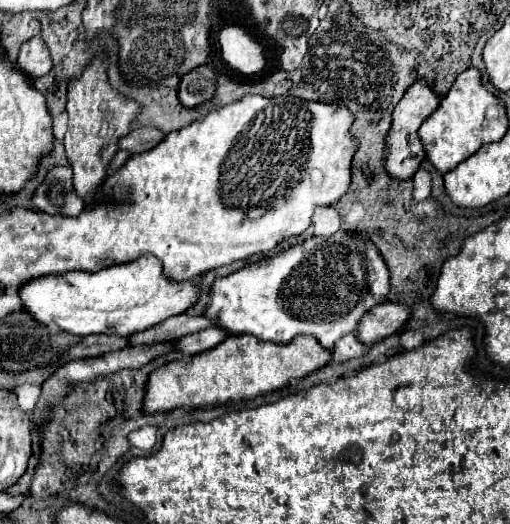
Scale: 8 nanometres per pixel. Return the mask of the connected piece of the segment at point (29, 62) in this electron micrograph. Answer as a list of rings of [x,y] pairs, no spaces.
[[[28,39],[28,43],[24,43],[24,45],[20,47],[18,65],[20,65],[32,79],[44,77],[44,75],[52,69],[50,51],[48,51],[48,45],[44,43],[44,39]]]

